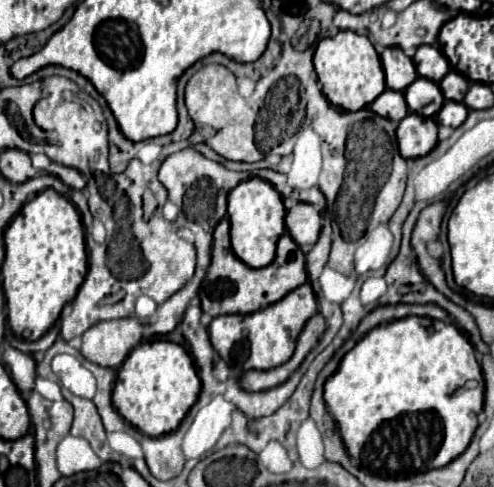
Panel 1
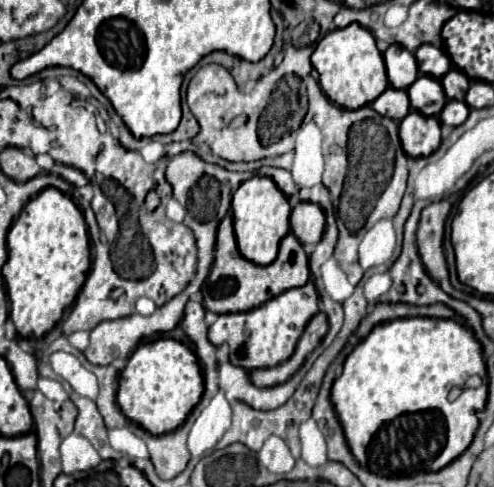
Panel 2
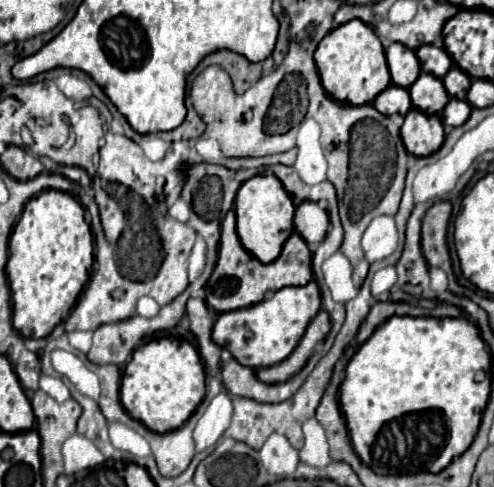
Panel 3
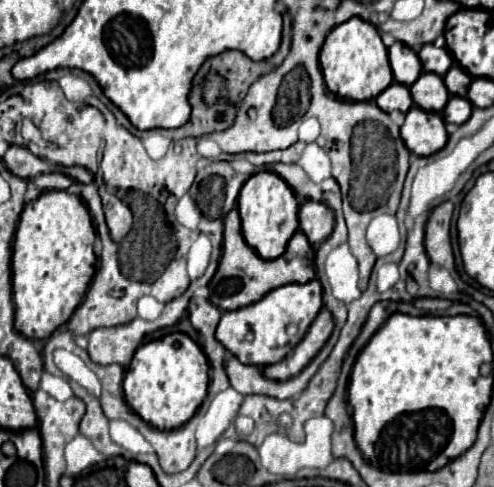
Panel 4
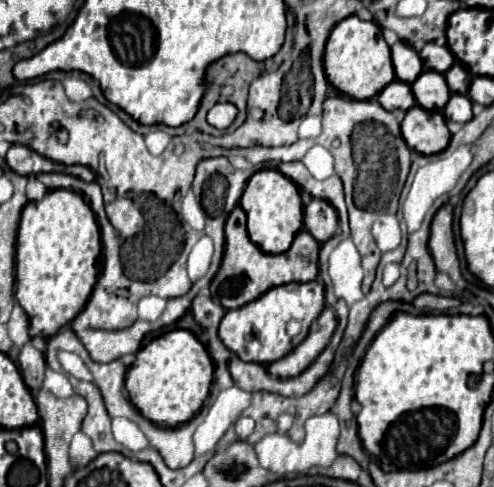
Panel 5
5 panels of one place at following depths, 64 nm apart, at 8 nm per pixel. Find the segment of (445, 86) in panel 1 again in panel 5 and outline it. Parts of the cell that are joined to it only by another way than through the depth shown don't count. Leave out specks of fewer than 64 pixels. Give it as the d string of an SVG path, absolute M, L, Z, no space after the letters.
M454 64L444 76L446 76L446 82L452 92L458 92L458 94L468 92L468 84L472 82L472 74L462 64Z

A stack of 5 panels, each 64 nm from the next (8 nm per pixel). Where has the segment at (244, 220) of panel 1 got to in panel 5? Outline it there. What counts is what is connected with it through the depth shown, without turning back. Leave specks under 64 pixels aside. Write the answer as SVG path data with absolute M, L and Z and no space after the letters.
M272 168L258 170L246 184L240 206L248 216L248 234L254 244L258 244L268 254L282 254L290 248L294 236L302 230L302 198L298 186L284 174Z

